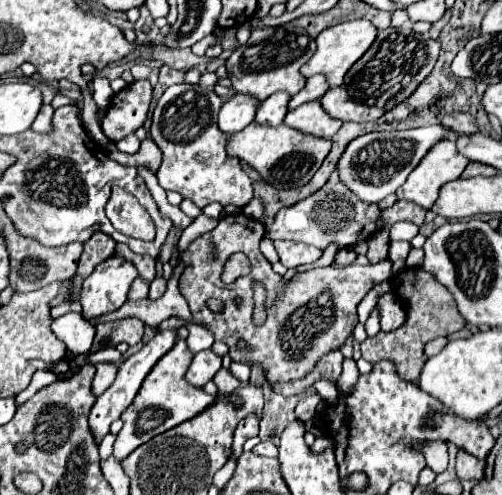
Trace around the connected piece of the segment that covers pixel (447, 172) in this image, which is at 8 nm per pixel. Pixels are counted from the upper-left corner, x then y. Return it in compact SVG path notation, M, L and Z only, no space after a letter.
M448 136L446 140L438 142L426 158L422 158L422 164L418 164L414 172L410 172L408 180L396 192L398 200L408 200L430 210L438 198L438 188L460 178L468 162L470 160L456 152L454 136Z

